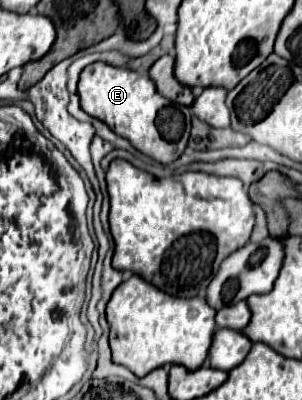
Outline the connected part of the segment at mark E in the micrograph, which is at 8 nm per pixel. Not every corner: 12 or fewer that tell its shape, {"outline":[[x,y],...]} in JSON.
{"outline":[[94,62],[86,114],[160,164],[182,156],[190,110],[148,76]]}

